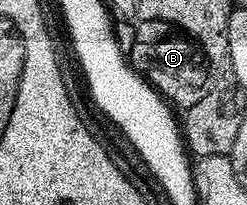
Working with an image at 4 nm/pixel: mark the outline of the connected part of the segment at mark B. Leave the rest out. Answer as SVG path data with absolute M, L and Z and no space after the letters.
M136 16L133 21L134 41L128 48L128 63L143 80L146 80L158 91L159 96L165 98L171 105L185 110L192 107L204 94L208 94L219 83L218 72L222 72L224 65L219 60L210 57L206 52L206 44L186 28L186 24L178 24L178 20L170 20L170 16Z

